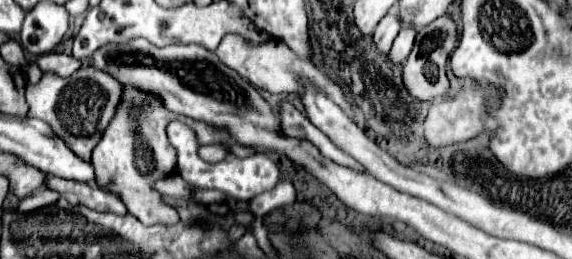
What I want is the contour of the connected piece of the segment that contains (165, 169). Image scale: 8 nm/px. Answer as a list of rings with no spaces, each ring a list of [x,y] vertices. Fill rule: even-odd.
[[[125,87],[121,105],[117,107],[117,115],[105,129],[99,145],[93,149],[93,169],[95,169],[95,183],[109,193],[115,193],[125,203],[127,211],[135,215],[143,225],[175,225],[179,221],[179,213],[174,207],[167,205],[161,195],[153,189],[153,183],[157,179],[169,177],[177,167],[177,151],[167,139],[167,125],[171,121],[181,121],[189,125],[197,141],[203,143],[229,143],[231,137],[227,131],[209,127],[201,121],[193,121],[189,117],[181,117],[177,113],[165,111],[161,107],[159,99],[153,99],[151,95],[145,95],[141,91],[133,91],[131,87]]]

